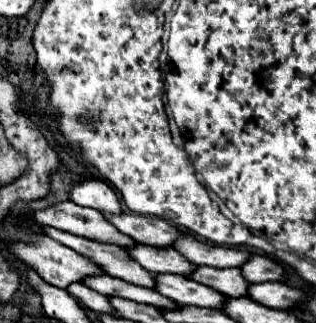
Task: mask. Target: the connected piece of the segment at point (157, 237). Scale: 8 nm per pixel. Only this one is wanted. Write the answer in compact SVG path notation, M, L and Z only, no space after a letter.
M103 213L103 217L115 225L123 235L129 235L137 243L151 247L171 247L179 237L179 229L159 217L147 217L137 213Z

